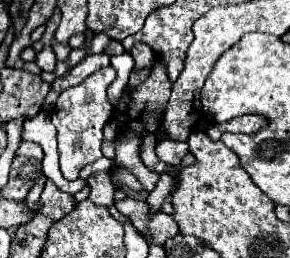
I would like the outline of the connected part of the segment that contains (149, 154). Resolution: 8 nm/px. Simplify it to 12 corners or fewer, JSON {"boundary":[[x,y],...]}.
{"boundary":[[156,136],[142,139],[142,161],[151,171],[170,172],[174,178],[180,168],[169,166],[155,153]]}

